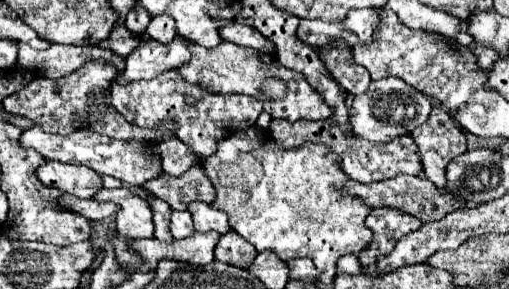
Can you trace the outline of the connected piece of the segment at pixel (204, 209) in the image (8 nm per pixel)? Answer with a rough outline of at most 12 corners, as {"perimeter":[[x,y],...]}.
{"perimeter":[[189,203],[195,231],[227,233],[227,215],[207,203]]}

